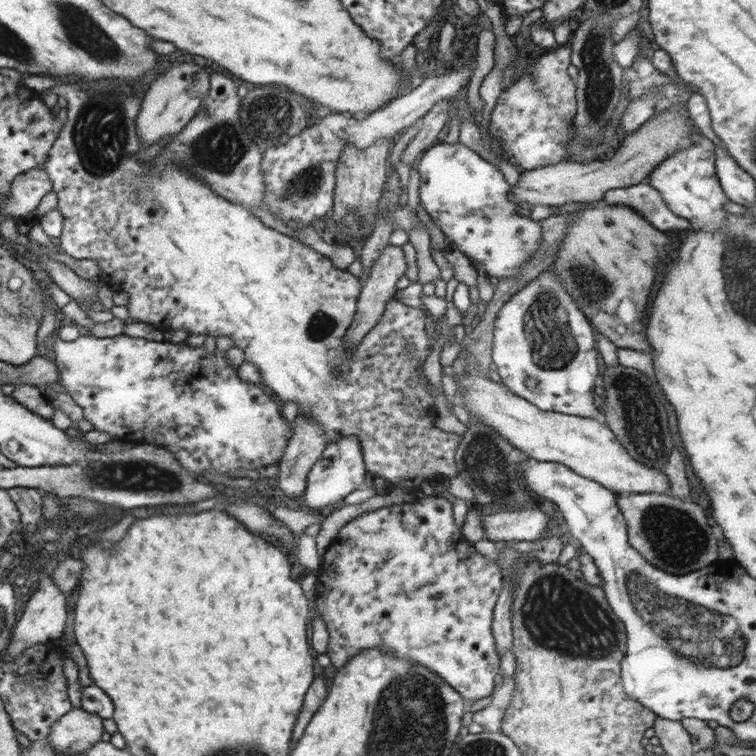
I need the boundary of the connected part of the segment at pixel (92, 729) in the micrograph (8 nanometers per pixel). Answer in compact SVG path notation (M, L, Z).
M74 709L53 724L46 742L57 753L81 753L102 740L103 718L84 709Z

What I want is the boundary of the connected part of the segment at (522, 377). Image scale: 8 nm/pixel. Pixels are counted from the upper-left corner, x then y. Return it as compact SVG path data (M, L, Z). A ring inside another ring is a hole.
M547 268L500 309L493 328L492 358L503 384L540 410L597 419L602 412L594 405L594 382L600 370L596 345L589 320ZM526 378L538 379L538 392L526 388Z

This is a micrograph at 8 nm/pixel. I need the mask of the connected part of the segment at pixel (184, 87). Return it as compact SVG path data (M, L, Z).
M178 62L152 81L141 100L139 116L136 118L136 133L146 147L156 144L168 134L180 133L196 117L196 112L209 93L209 75L206 66Z

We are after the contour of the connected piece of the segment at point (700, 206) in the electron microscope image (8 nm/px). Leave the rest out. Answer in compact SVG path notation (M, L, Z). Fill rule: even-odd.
M700 133L693 134L693 143L665 158L649 174L649 185L661 195L667 207L678 216L687 218L697 231L717 231L730 214L724 210L725 192L715 169L715 144Z

